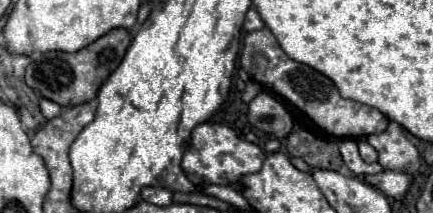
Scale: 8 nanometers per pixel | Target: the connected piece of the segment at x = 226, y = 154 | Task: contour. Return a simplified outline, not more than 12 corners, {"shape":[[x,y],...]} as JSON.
{"shape":[[201,123],[181,167],[197,187],[257,173],[263,149],[231,127]]}

